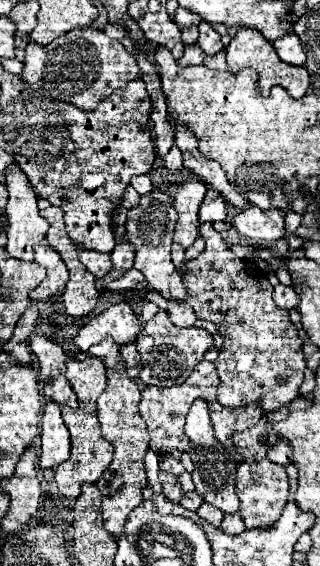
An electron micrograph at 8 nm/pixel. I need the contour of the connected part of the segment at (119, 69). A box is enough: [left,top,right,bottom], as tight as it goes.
[22,28,142,110]

